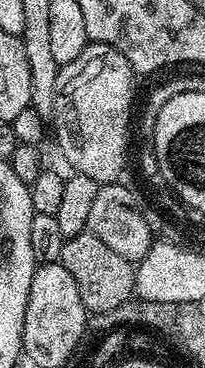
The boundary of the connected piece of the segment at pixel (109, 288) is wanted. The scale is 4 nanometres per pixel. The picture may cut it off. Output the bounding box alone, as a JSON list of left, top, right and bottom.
[59,231,135,314]

